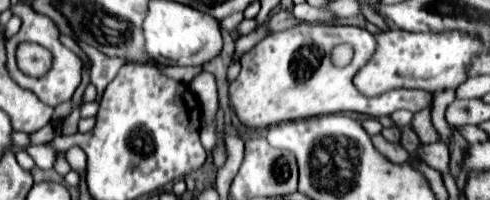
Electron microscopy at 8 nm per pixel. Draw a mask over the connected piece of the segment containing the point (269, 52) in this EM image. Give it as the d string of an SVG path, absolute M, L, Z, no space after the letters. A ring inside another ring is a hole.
M299 24L295 28L283 30L283 32L273 32L267 38L263 38L259 44L255 44L245 56L241 58L241 72L239 76L229 82L229 104L235 110L237 118L241 124L249 128L267 128L279 122L289 122L289 120L299 120L299 118L313 118L321 114L335 114L335 112L359 112L359 114L369 114L369 116L389 116L395 110L409 110L409 112L419 112L425 110L433 104L433 94L425 90L389 90L381 96L363 96L355 86L353 86L353 76L357 70L371 58L371 52L375 50L375 38L363 28L357 26L339 26L339 24ZM347 42L355 48L355 56L349 66L345 68L335 68L329 60L329 52L333 46Z

